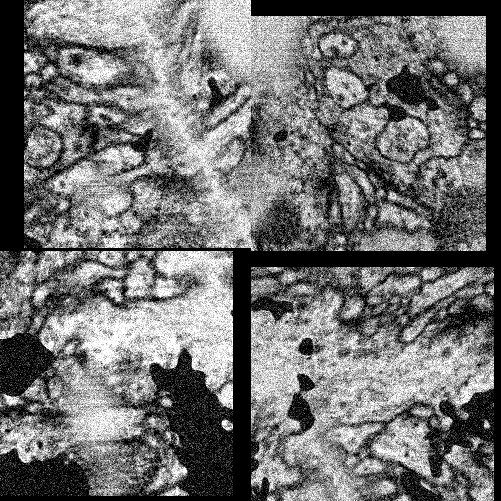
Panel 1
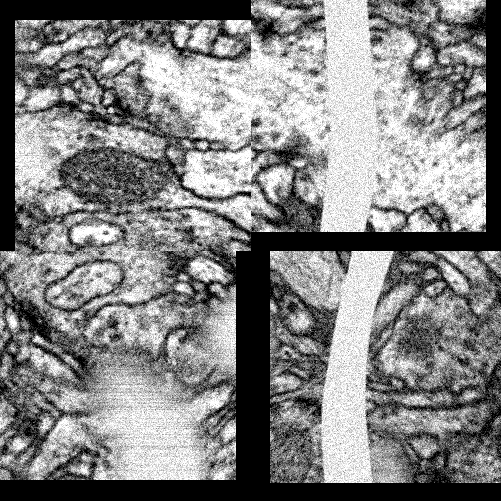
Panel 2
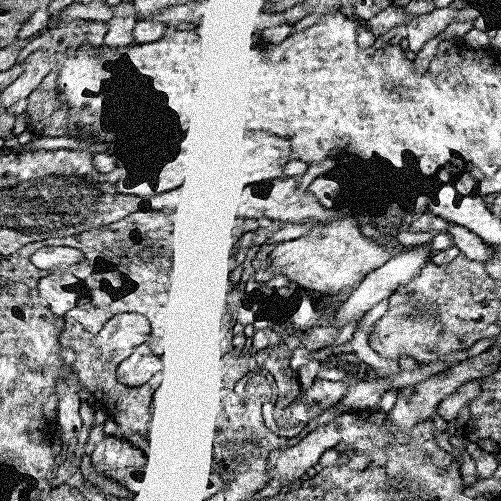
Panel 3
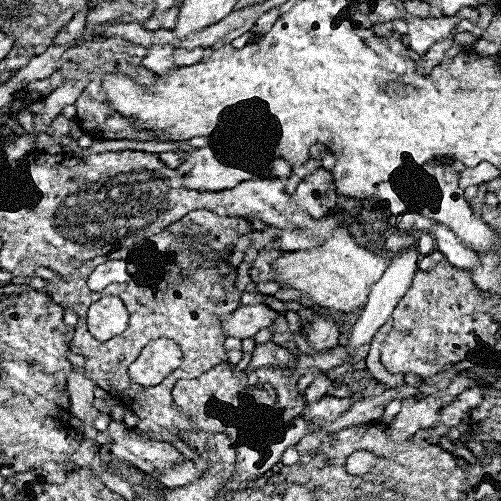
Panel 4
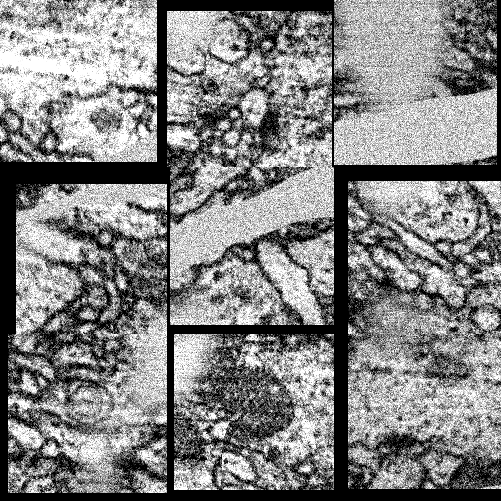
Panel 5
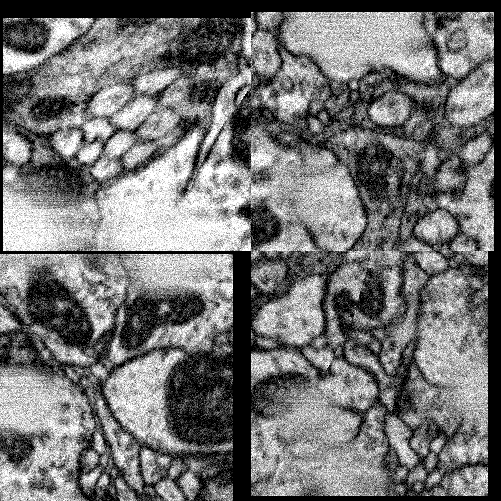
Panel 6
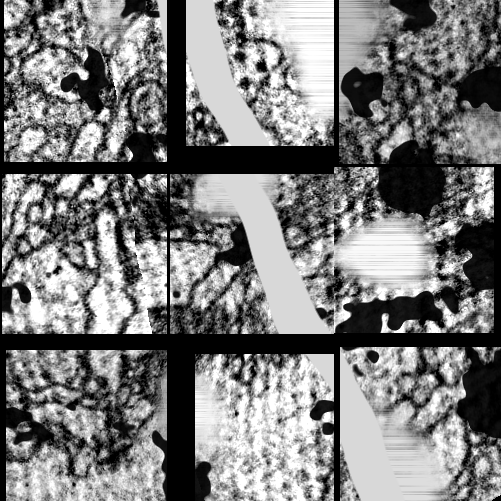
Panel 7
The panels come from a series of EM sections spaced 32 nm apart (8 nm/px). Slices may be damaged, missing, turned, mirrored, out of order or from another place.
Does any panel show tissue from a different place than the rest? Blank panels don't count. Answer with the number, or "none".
6

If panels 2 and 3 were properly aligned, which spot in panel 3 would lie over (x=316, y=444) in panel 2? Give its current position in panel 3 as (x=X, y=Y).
(x=407, y=458)

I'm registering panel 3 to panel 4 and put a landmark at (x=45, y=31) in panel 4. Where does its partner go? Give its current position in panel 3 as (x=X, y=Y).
(x=11, y=23)

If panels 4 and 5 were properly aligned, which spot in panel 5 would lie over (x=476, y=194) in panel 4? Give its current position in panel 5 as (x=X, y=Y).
(x=362, y=476)

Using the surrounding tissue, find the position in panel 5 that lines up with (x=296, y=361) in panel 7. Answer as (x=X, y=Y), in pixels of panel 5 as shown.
(x=63, y=93)

